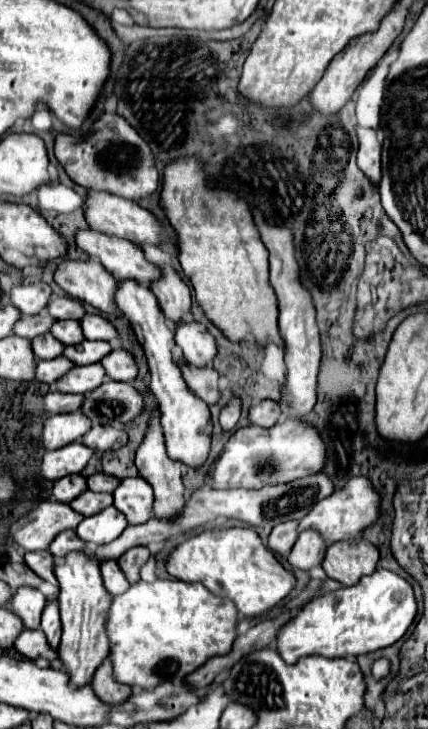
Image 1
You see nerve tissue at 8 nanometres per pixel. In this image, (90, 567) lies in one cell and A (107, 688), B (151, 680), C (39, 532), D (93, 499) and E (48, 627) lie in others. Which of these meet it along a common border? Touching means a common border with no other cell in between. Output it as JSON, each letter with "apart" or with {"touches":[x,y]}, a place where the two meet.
{"A":{"touches":[98,667]},"B":{"touches":[105,627]},"C":"apart","D":"apart","E":{"touches":[60,622]}}

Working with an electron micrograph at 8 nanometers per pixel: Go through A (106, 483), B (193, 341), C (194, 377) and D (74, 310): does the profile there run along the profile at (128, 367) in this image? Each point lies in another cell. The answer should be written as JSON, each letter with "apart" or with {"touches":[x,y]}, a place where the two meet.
{"A":"apart","B":"apart","C":"apart","D":"apart"}

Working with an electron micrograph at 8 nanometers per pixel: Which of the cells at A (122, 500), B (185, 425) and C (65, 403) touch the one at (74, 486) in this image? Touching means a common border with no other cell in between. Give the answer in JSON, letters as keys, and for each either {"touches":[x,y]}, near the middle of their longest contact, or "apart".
{"A":"apart","B":"apart","C":"apart"}

